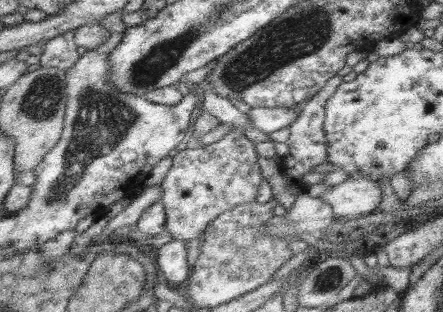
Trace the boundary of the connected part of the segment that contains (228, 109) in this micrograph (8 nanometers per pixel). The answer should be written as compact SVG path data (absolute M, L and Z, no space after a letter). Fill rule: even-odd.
M201 82L198 86L203 90L202 112L214 116L219 123L232 124L235 128L243 130L243 134L251 141L258 143L269 140L267 133L253 128L246 115L241 113L228 98L215 94L211 85Z

